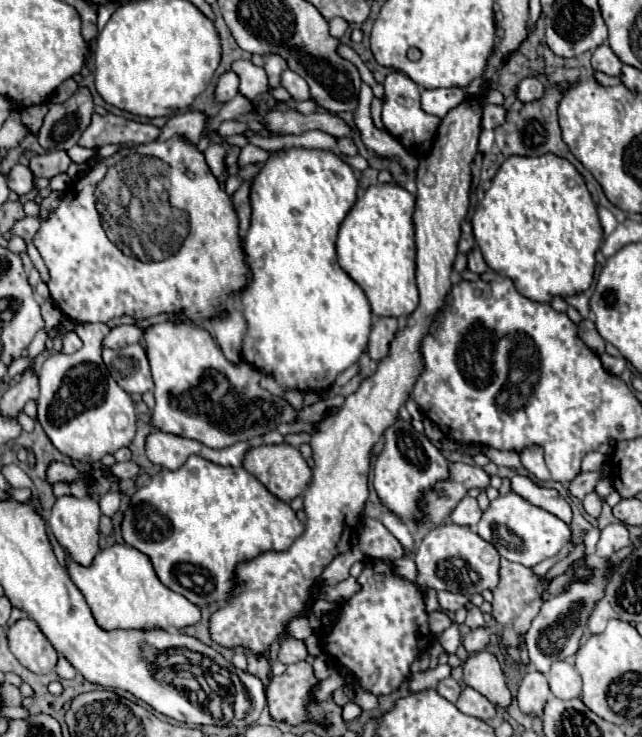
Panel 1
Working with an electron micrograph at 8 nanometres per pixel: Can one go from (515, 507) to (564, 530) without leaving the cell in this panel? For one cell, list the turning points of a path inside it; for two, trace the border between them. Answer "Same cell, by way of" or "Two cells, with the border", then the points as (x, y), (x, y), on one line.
Same cell, by way of (552, 524)

